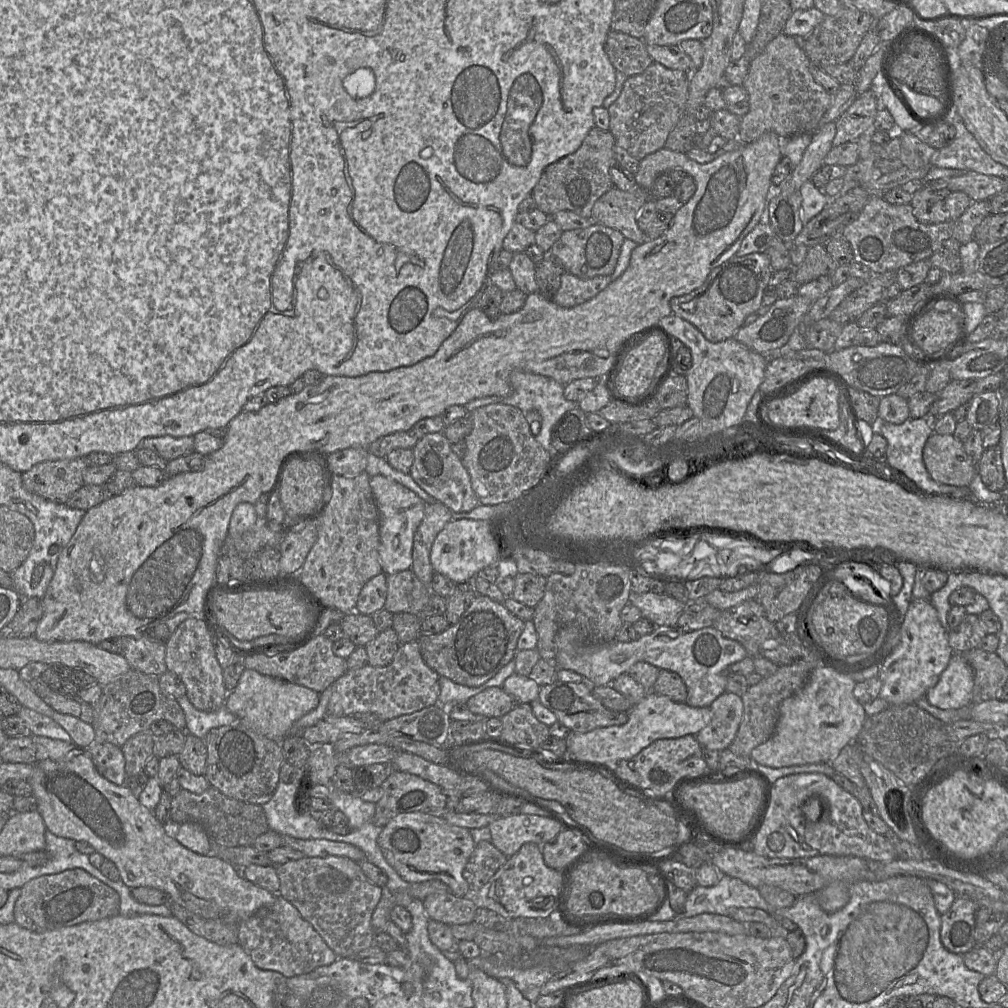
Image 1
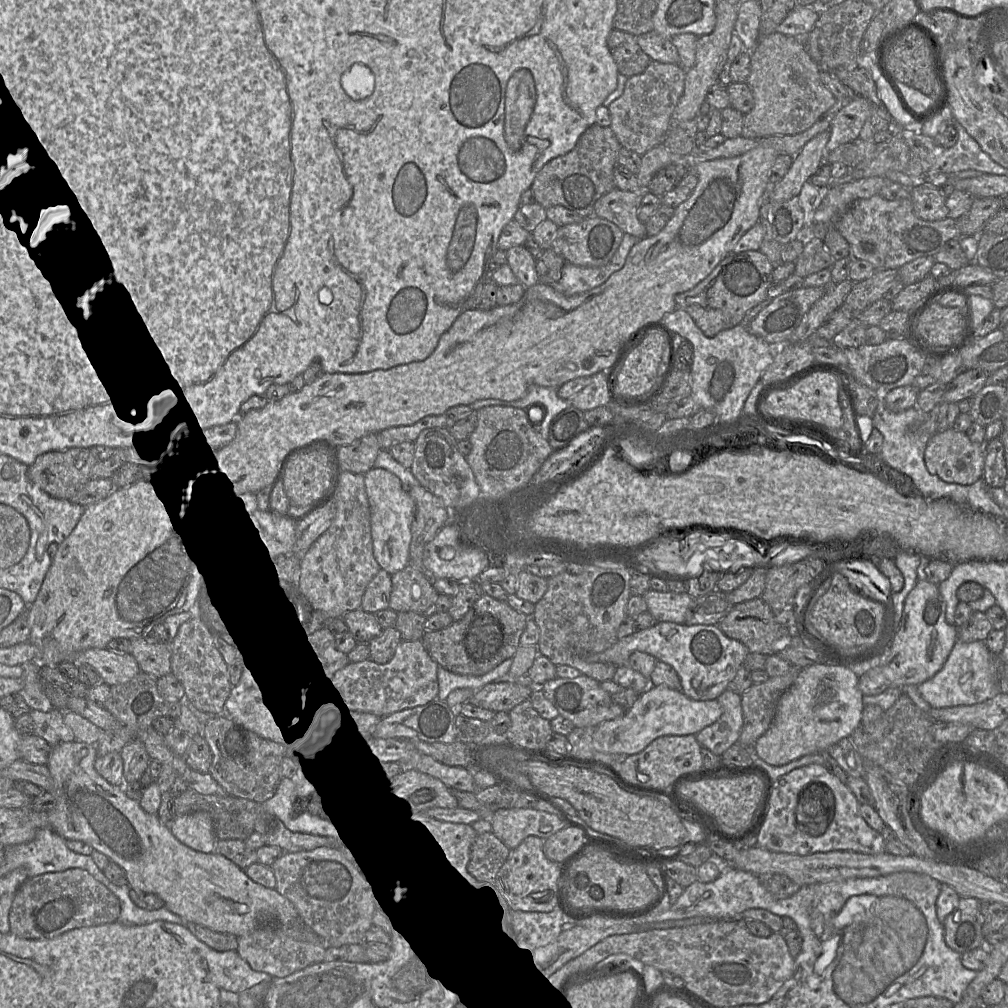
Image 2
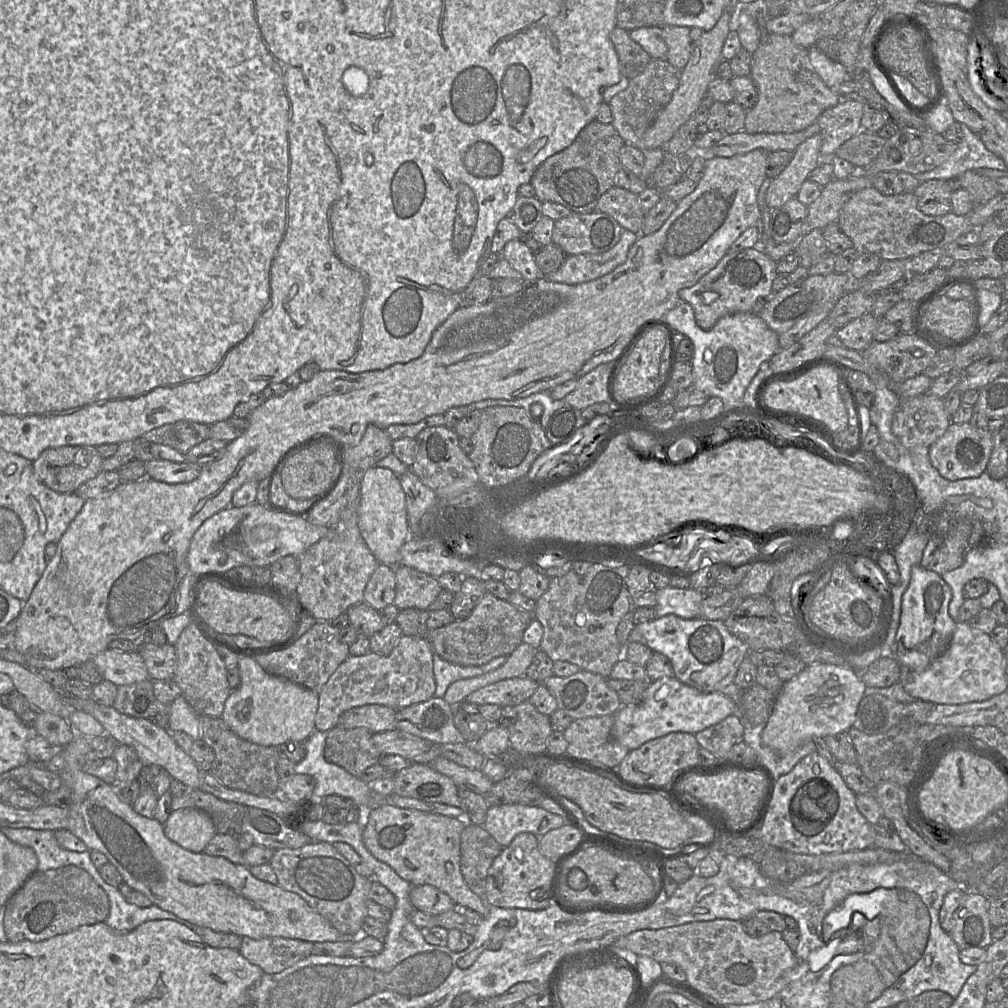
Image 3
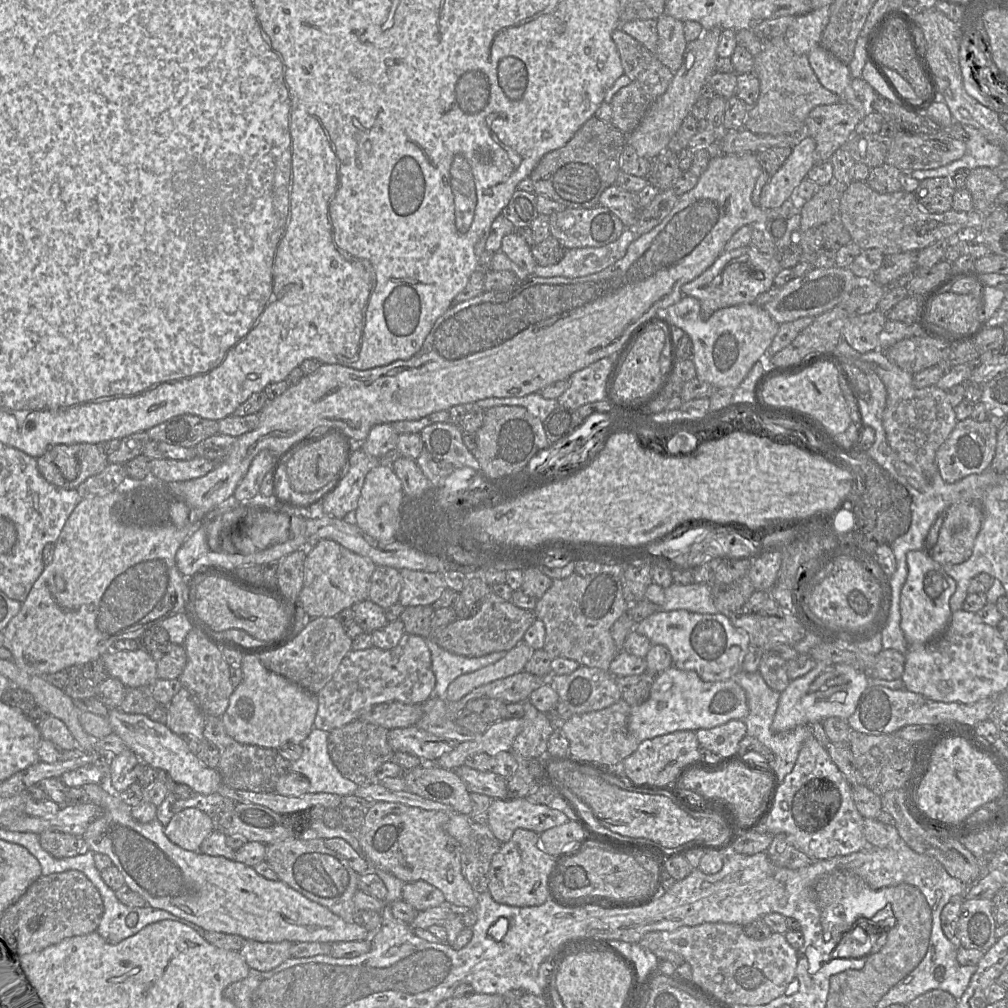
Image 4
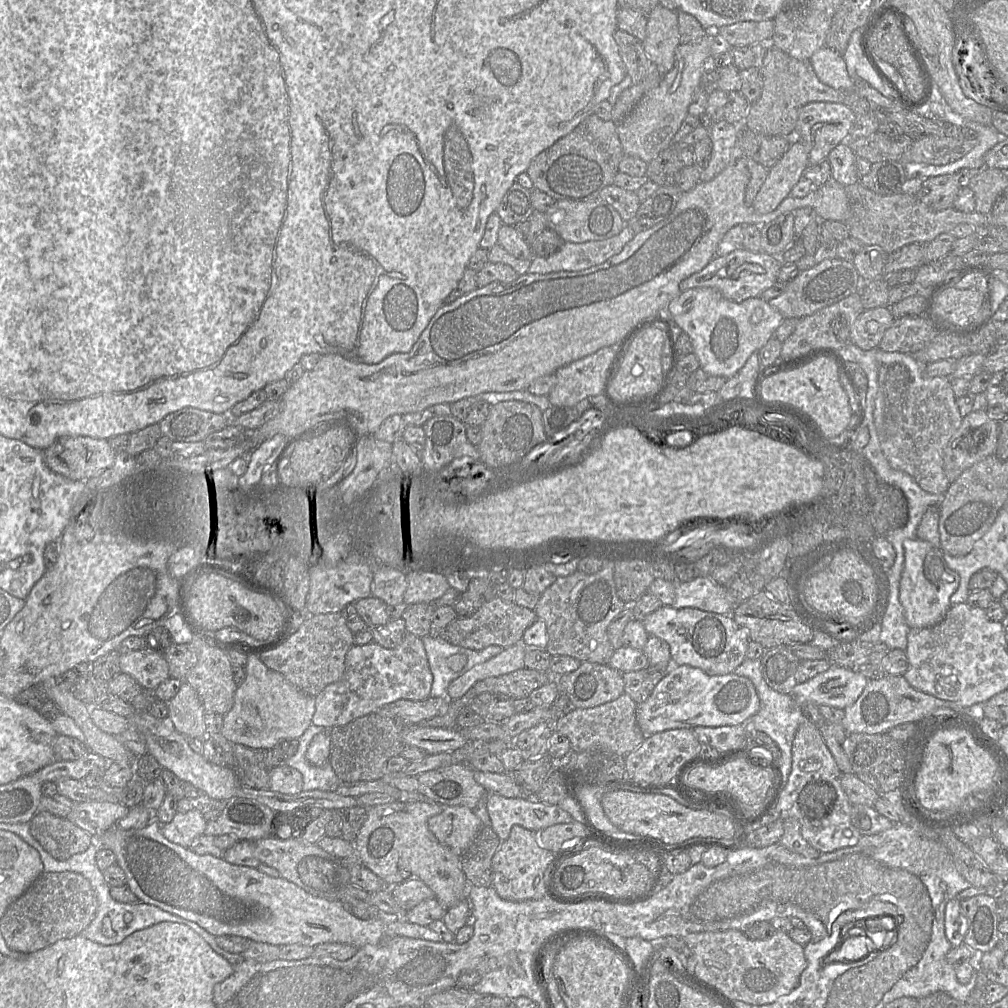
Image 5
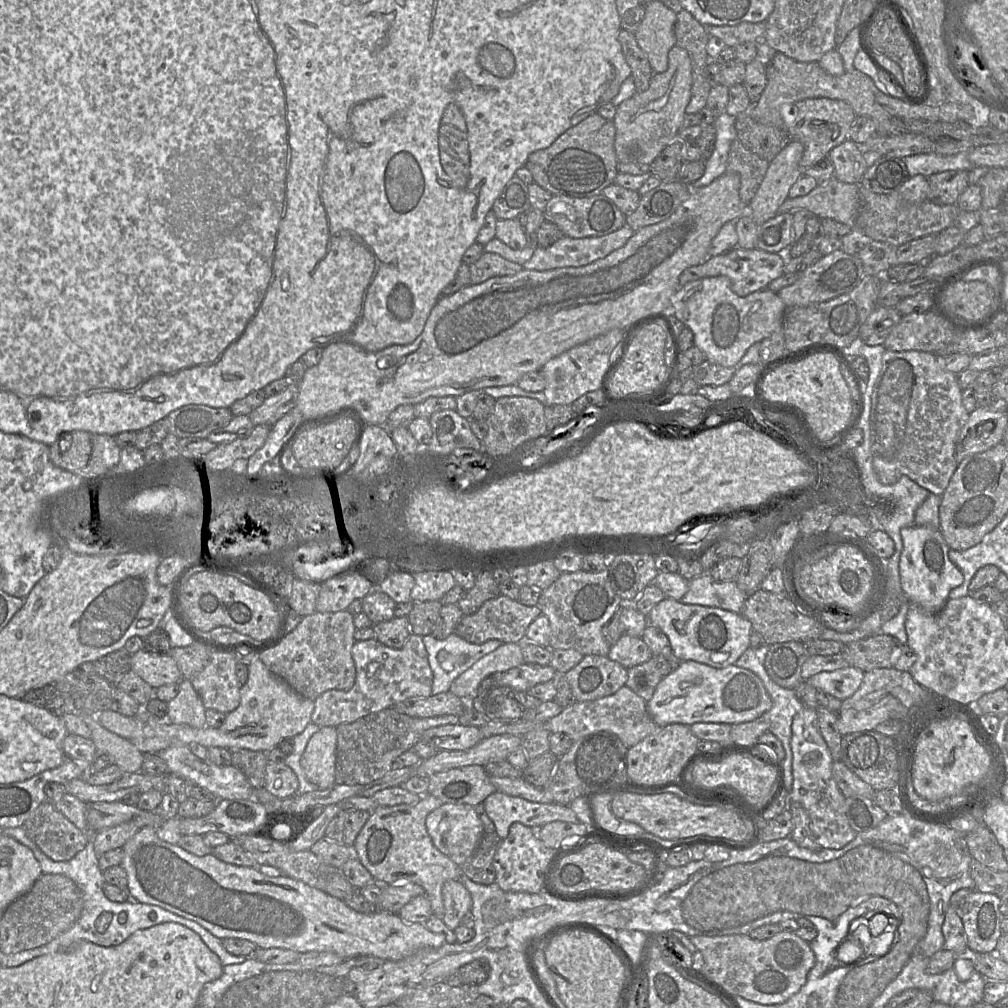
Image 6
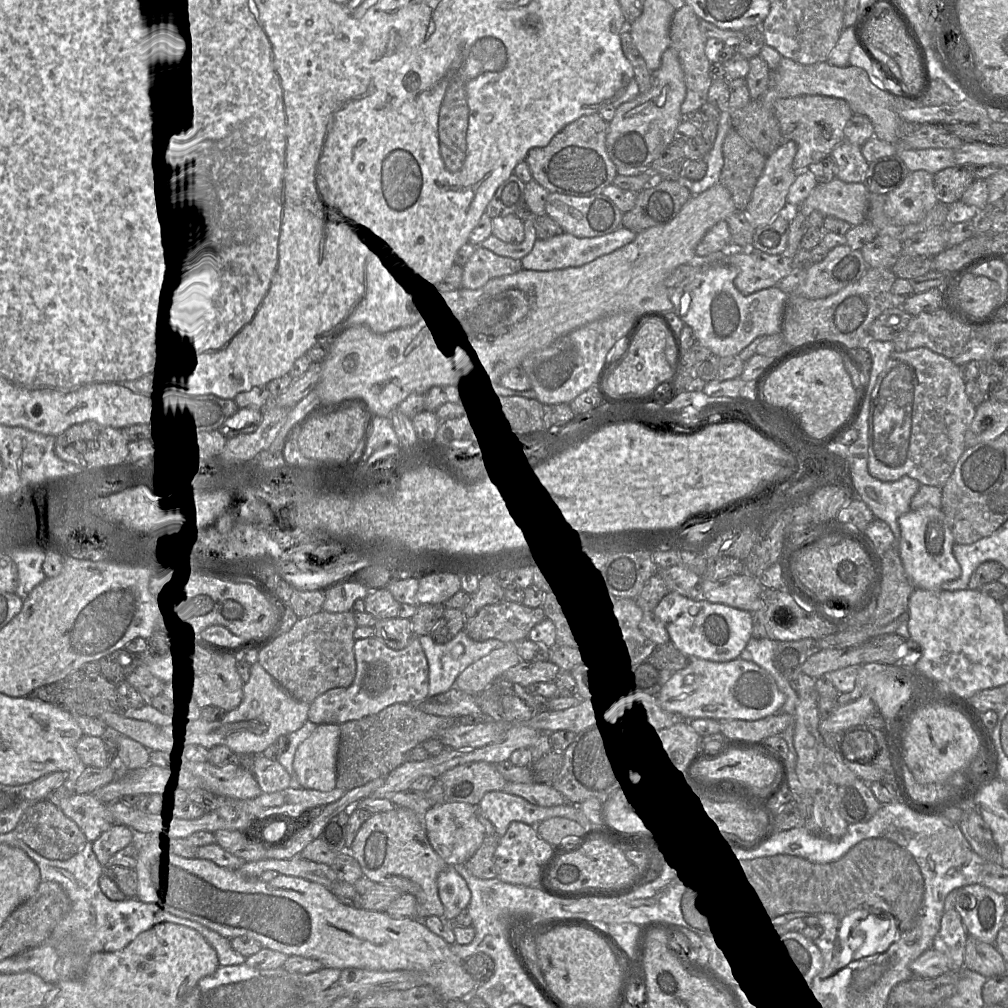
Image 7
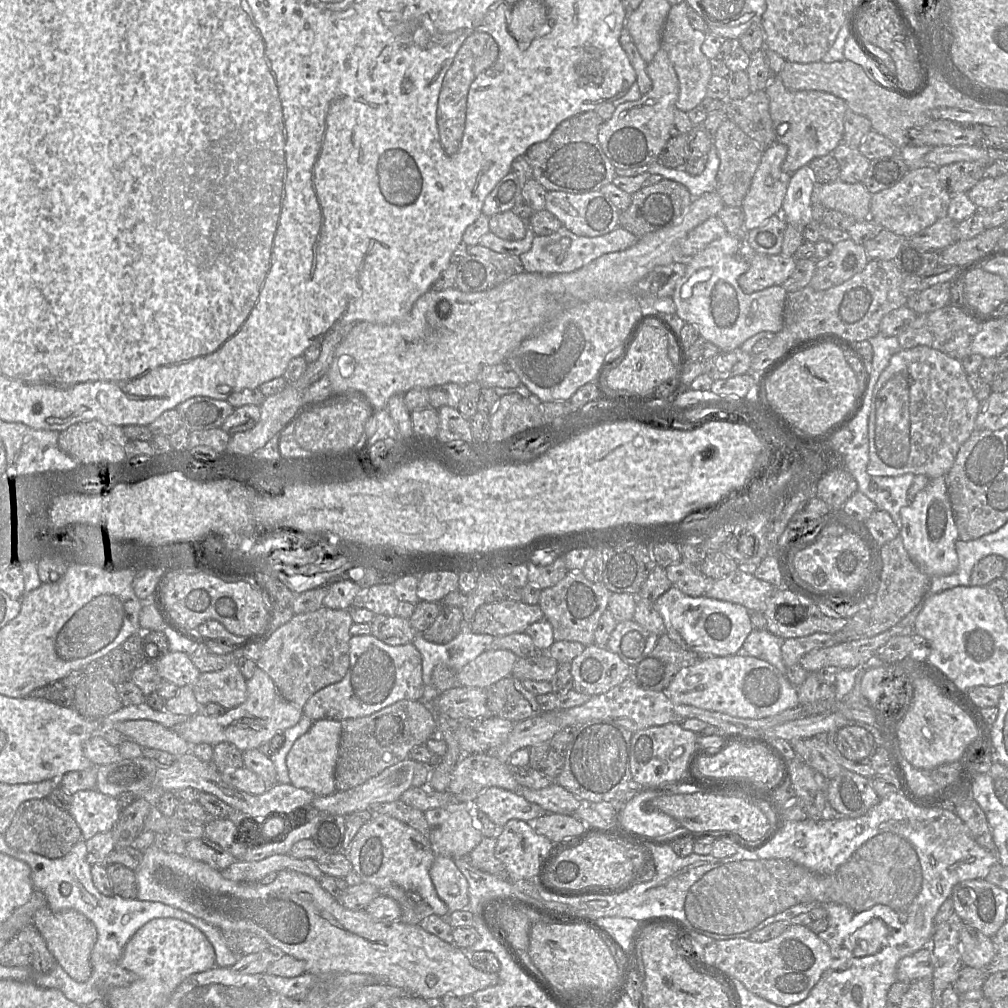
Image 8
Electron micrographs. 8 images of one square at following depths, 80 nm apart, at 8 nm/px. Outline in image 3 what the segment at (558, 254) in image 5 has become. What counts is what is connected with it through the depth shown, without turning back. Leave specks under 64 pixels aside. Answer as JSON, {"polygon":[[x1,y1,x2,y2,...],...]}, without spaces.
{"polygon":[[624,229,618,243,600,254,566,255,559,270,543,275,548,281,569,285,595,280,625,262,629,248,639,234]]}

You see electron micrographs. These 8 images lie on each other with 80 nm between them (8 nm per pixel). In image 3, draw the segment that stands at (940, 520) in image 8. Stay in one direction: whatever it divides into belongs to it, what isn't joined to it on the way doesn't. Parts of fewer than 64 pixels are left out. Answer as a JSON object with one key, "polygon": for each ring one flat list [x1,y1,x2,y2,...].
{"polygon":[[915,564,903,594,900,625,896,634,895,658,904,670,921,672,948,647,956,627,948,606,952,590,942,575]]}

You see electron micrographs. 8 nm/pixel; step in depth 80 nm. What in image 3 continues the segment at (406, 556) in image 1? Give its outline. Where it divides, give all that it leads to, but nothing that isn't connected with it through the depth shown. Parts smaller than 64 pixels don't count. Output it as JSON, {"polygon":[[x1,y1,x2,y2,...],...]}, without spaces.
{"polygon":[[374,466,362,473,358,509,360,533,379,563,400,565,400,549,410,537,406,497,397,476,391,469]]}

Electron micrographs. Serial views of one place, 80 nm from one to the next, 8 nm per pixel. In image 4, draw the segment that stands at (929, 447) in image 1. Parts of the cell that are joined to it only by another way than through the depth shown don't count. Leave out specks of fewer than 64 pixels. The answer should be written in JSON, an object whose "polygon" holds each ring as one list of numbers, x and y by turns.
{"polygon":[[969,417,958,421,936,451,935,461,942,479,952,484,968,475,980,474,989,469,995,455,997,431,998,429,988,420,977,422]]}

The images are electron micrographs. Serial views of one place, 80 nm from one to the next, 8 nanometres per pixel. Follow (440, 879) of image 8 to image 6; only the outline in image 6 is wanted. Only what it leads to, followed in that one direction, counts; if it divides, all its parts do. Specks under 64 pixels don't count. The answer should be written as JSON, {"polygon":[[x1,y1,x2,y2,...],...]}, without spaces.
{"polygon":[[449,880,443,885,442,898,445,908,442,919,454,931,465,914,471,911,471,895,460,880]]}

